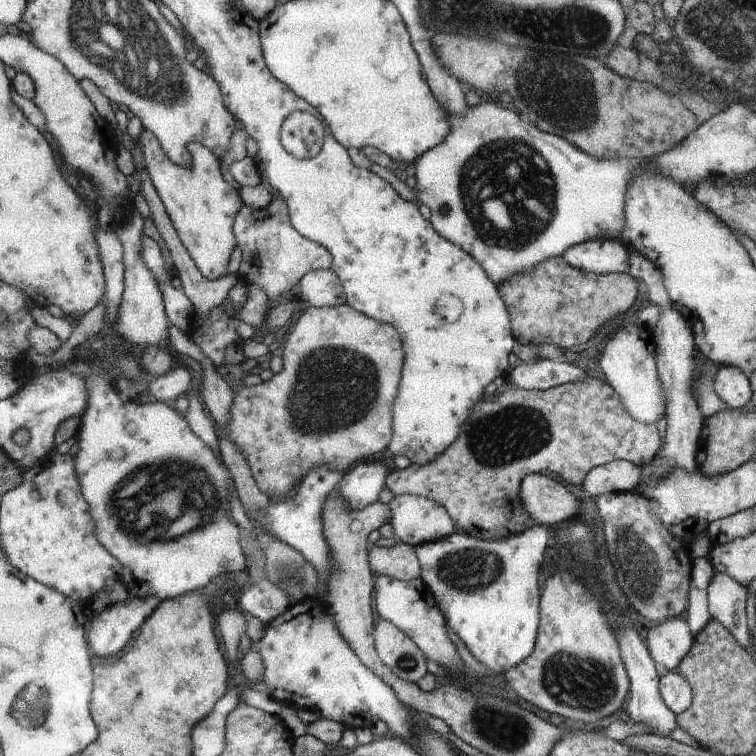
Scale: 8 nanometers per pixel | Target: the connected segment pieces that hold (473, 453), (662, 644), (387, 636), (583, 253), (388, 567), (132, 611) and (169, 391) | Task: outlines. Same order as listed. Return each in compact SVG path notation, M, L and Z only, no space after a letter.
M590 376L582 381L573 381L569 384L557 385L556 387L544 391L526 391L518 387L514 388L514 390L496 394L495 396L486 395L483 400L476 404L471 410L471 414L468 415L467 420L463 426L460 427L460 432L456 440L439 457L436 457L431 463L425 464L424 466L411 464L407 469L394 470L394 472L389 473L385 478L385 485L394 495L418 495L435 500L440 506L446 509L447 514L452 517L456 528L465 531L470 534L470 536L486 540L500 540L520 534L536 525L533 516L526 512L522 501L519 500L519 486L527 474L542 472L542 470L551 470L557 472L566 482L580 486L580 484L583 484L588 472L593 468L618 459L630 461L636 466L647 468L653 464L652 460L654 460L656 454L660 451L661 446L662 433L661 430L657 429L656 424L645 424L644 422L635 420L621 404L620 398L606 381L602 382L602 380Z
M672 617L650 629L645 643L655 664L674 671L691 649L693 635L685 620Z
M378 620L373 624L373 639L380 660L399 679L417 683L427 673L423 652L395 624Z
M604 238L589 241L567 249L561 257L567 264L584 273L606 275L628 273L628 248L620 240Z
M397 542L393 547L374 547L368 553L368 564L374 574L388 575L401 581L418 579L421 566L412 545Z
M155 596L132 597L107 606L86 624L92 652L100 658L121 654L136 628L154 612L160 599Z
M182 364L164 376L149 379L143 390L144 400L174 400L180 396L187 396L192 380L187 370L188 367Z

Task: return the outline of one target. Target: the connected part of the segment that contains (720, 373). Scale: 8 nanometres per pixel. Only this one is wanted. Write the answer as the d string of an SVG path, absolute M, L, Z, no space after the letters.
M720 365L718 368L714 382L716 395L728 407L741 410L753 396L747 376L737 367Z

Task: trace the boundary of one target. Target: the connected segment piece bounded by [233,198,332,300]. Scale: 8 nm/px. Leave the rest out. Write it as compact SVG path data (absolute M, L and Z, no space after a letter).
M273 198L263 209L243 204L236 213L233 233L238 248L242 250L237 274L246 286L254 284L264 290L268 300L290 297L306 273L330 269L332 266L328 250L321 244L304 238L291 225L287 202L283 198Z

